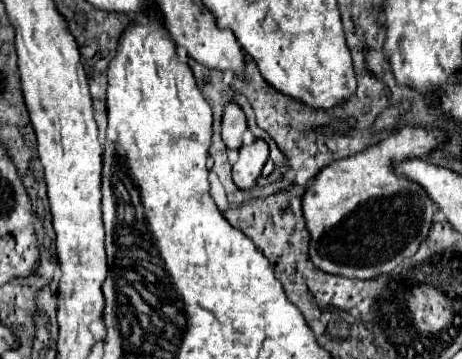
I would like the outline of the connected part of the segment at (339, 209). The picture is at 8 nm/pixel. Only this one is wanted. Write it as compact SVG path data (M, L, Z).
M402 127L390 133L380 143L376 143L372 149L324 167L324 171L316 175L314 183L306 189L302 197L306 227L312 233L312 239L310 239L312 263L326 273L342 275L348 279L374 279L378 275L384 275L396 269L396 265L400 265L406 257L412 257L418 251L418 245L428 235L428 229L436 215L436 207L418 183L398 177L390 165L402 159L426 157L432 151L432 147L440 145L442 141L444 141L444 135L438 129Z

